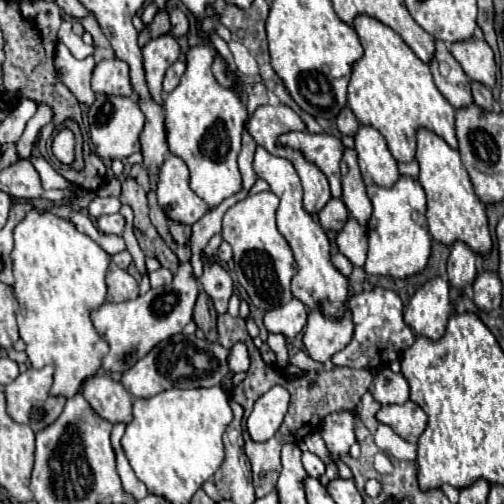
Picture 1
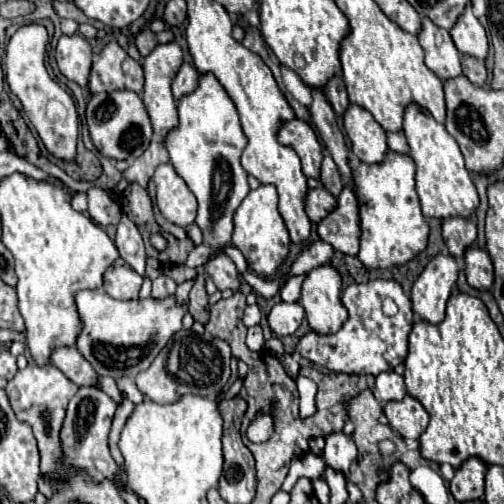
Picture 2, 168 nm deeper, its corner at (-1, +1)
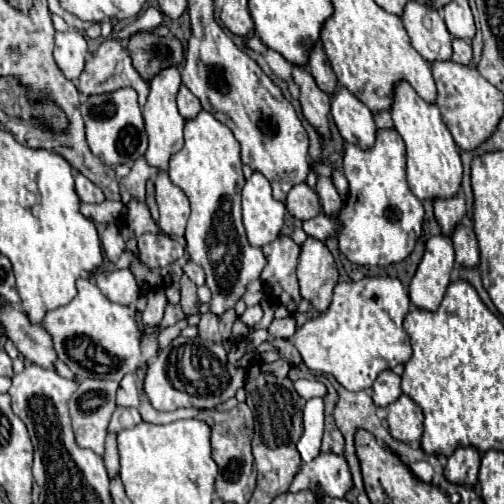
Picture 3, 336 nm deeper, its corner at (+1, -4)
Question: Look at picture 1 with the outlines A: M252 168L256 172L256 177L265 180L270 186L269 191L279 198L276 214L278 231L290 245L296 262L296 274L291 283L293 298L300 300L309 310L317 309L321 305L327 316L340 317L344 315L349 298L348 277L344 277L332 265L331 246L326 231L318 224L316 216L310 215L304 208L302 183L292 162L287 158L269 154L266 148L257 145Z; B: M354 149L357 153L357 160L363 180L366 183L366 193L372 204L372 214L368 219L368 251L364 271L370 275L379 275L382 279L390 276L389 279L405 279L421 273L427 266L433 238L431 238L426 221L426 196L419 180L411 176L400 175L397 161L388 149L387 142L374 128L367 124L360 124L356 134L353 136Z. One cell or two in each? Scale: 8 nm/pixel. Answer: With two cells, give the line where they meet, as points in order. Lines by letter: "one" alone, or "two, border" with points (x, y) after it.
A: one
B: two, border (400, 175), (388, 187), (372, 181), (366, 184)

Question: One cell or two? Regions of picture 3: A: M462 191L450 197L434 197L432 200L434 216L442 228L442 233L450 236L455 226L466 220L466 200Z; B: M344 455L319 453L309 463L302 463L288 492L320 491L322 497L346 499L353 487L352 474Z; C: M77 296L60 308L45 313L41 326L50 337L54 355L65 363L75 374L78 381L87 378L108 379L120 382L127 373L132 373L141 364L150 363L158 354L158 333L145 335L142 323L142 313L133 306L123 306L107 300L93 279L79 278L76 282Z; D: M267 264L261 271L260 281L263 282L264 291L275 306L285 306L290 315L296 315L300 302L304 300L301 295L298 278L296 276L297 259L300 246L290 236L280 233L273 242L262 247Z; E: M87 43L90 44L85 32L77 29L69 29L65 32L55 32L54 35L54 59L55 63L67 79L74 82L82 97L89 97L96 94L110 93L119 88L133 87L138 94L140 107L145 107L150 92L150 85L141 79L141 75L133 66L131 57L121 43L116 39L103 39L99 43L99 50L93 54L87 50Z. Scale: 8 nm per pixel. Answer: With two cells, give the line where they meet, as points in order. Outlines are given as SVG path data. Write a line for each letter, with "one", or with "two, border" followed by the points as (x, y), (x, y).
A: one
B: one
C: one
D: one
E: two, border (89, 51), (77, 77), (77, 85)

